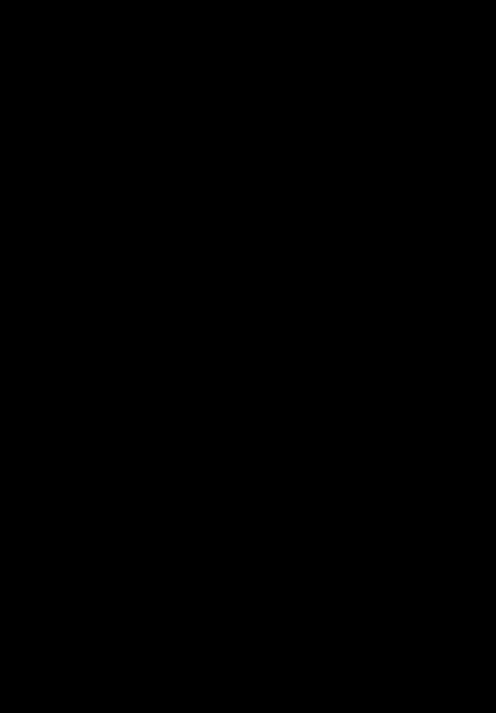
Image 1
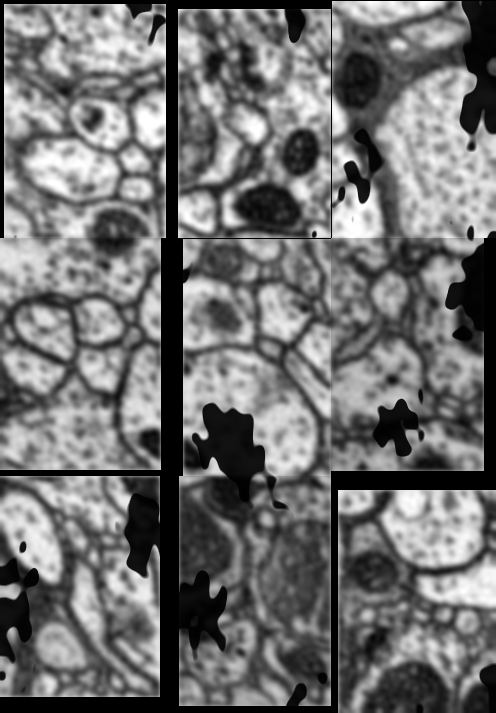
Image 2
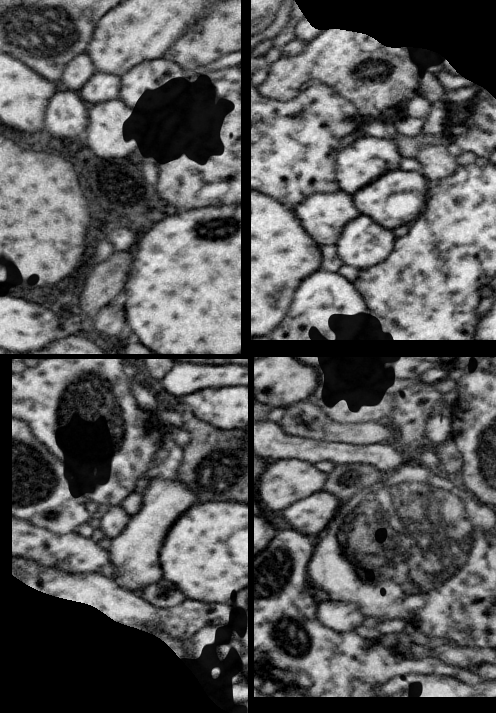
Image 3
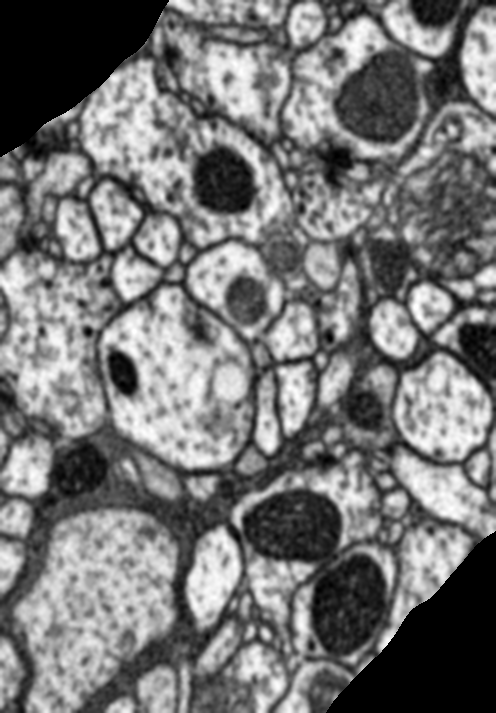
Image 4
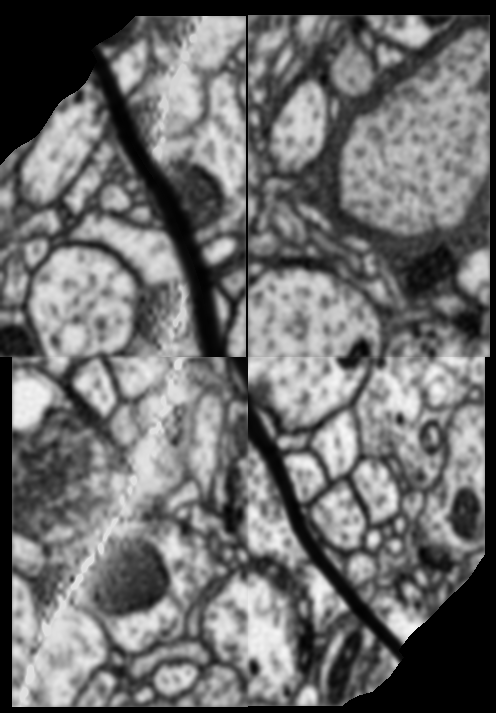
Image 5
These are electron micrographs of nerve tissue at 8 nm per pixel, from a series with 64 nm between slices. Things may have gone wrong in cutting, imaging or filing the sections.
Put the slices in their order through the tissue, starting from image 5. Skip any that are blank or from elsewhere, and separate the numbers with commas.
5, 3, 2, 4

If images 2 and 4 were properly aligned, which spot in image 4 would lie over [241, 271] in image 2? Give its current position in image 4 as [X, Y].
[286, 275]

